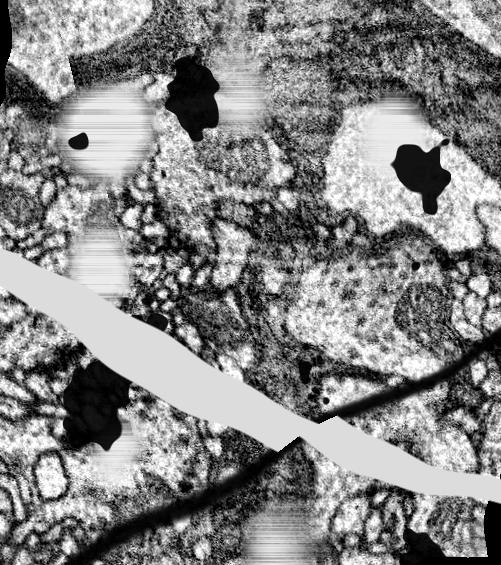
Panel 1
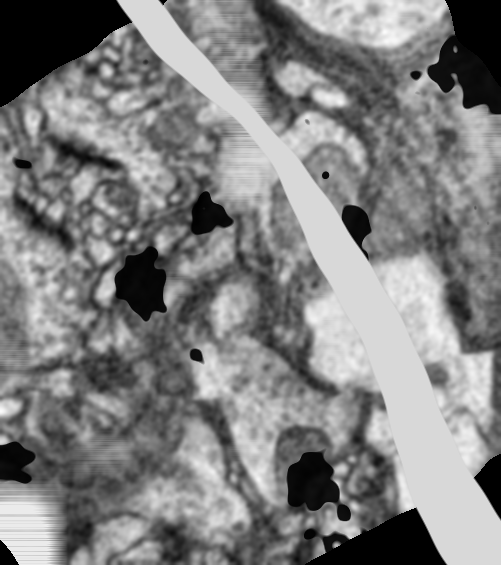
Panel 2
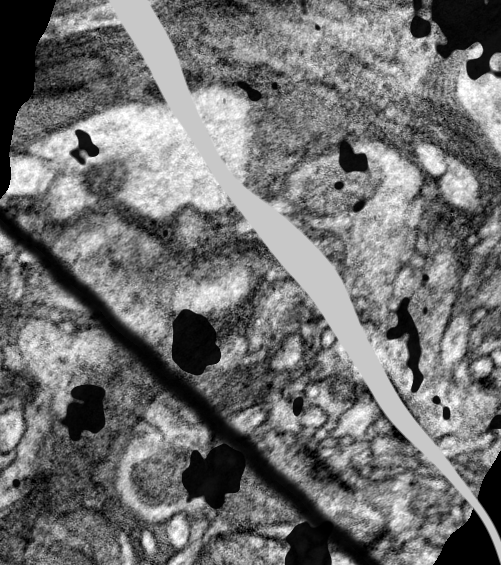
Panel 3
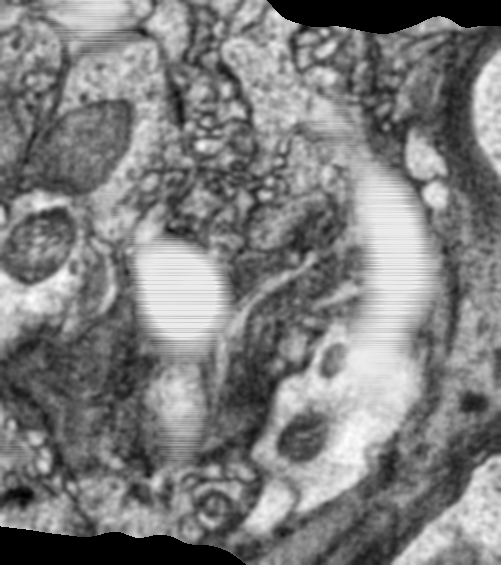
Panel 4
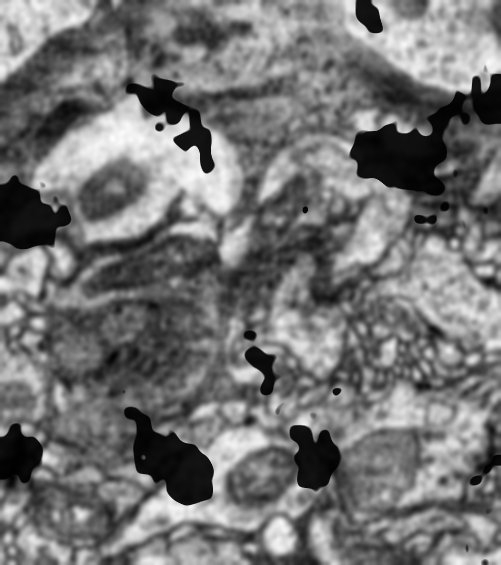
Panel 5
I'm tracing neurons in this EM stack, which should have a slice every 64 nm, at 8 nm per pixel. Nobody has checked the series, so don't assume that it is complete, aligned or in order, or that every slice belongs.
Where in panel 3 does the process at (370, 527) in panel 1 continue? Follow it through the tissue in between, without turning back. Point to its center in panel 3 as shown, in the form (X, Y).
(10, 424)

